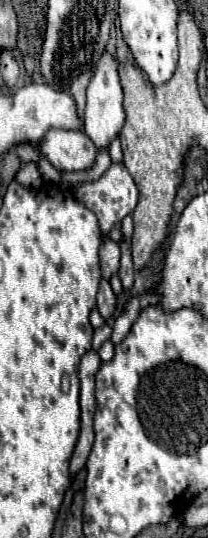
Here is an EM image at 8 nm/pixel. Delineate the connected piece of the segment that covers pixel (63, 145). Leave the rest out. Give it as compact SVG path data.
M50 130L42 152L60 172L82 172L94 166L98 148L84 130Z

